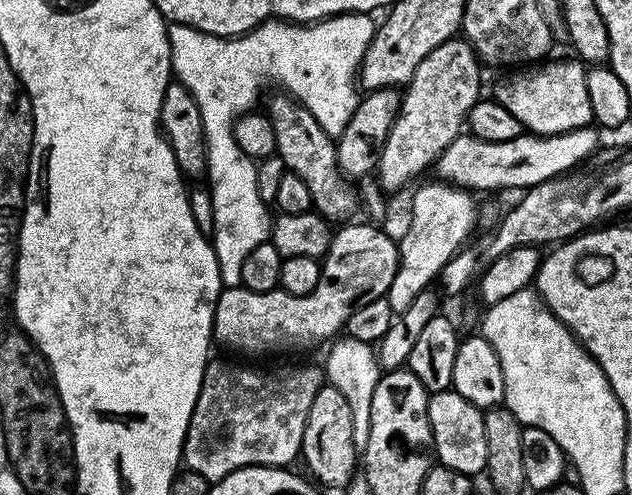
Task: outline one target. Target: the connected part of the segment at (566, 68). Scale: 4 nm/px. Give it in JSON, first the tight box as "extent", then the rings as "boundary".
{"extent":[493,58,593,136],"boundary":[[[575,58],[542,63],[533,73],[496,84],[493,98],[503,105],[532,135],[550,136],[567,130],[586,128],[593,121],[587,93],[586,65]]]}

